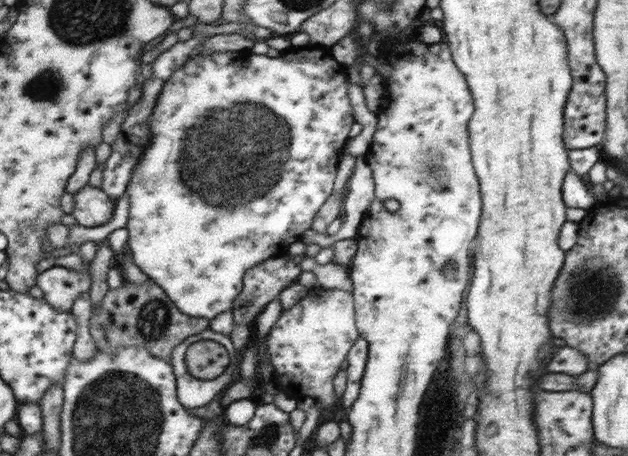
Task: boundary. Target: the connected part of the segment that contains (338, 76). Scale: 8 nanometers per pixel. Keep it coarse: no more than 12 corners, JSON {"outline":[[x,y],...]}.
{"outline":[[330,48],[194,51],[125,192],[134,263],[230,311],[357,123]]}

